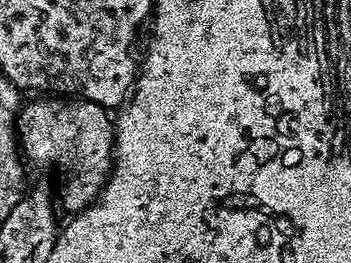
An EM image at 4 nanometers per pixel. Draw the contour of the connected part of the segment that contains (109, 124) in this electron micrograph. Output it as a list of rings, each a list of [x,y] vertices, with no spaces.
[[[32,98],[23,105],[18,117],[18,140],[29,161],[60,168],[64,189],[58,200],[68,214],[81,212],[96,203],[112,172],[116,150],[116,130],[109,109],[79,98]]]

